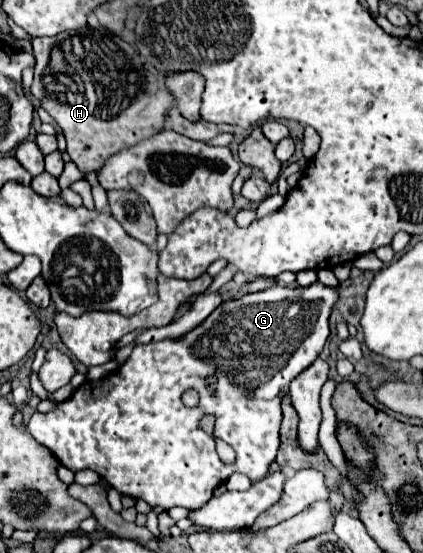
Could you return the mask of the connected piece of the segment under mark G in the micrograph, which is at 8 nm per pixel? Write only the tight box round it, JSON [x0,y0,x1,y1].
[27,282,339,508]

